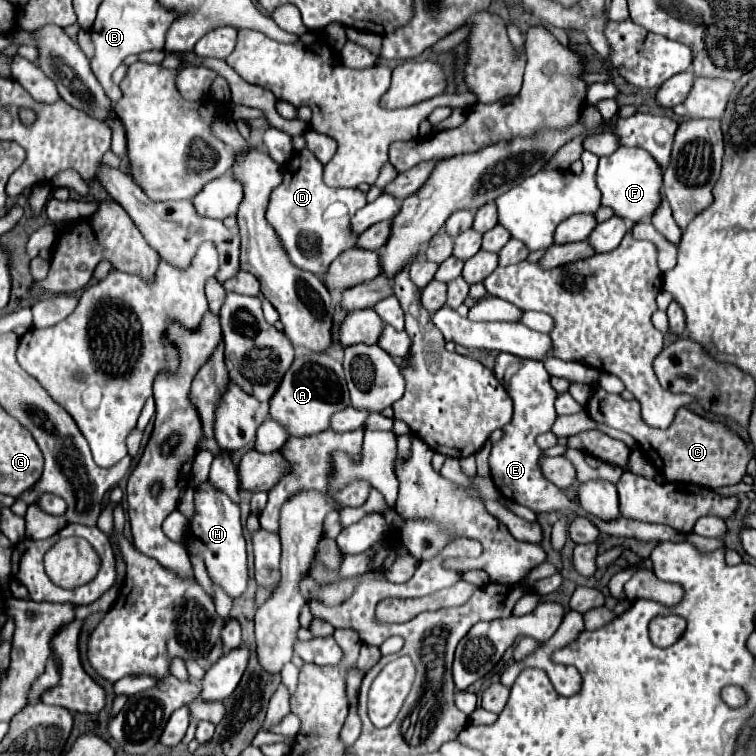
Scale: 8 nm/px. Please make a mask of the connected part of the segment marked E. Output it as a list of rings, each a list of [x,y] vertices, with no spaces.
[[[498,354],[494,364],[494,374],[506,386],[512,402],[514,402],[514,416],[512,422],[506,424],[502,442],[496,442],[490,452],[490,472],[492,480],[498,488],[498,492],[504,498],[510,498],[536,514],[550,512],[550,510],[563,510],[573,504],[566,498],[566,494],[556,488],[552,482],[548,482],[542,474],[540,460],[542,460],[542,448],[536,444],[536,436],[550,432],[552,424],[556,420],[554,400],[556,390],[550,386],[550,376],[540,360],[528,360],[518,358],[512,354]]]

